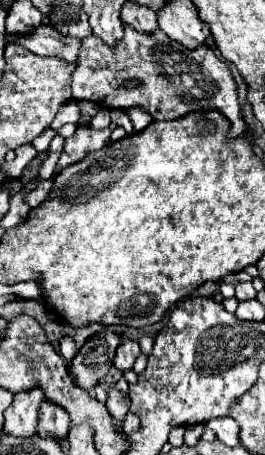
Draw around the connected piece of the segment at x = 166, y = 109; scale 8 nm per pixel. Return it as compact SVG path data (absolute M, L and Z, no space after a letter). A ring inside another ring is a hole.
M124 24L124 40L108 46L98 36L82 40L78 66L72 74L72 96L76 100L90 100L110 110L142 108L154 120L174 120L194 110L218 108L232 122L230 136L246 132L236 100L236 82L224 60L208 44L194 50L184 48L180 42L170 40L160 28L154 32L138 32ZM128 80L136 80L134 88L126 88Z

